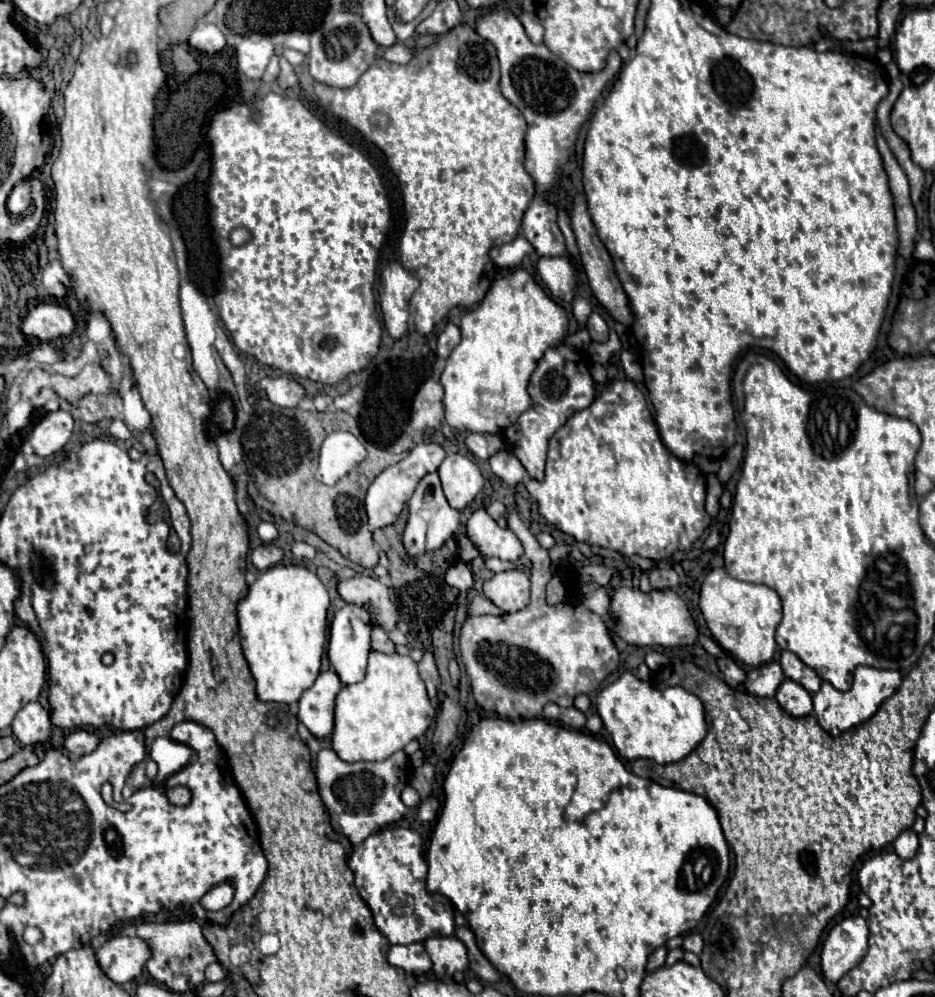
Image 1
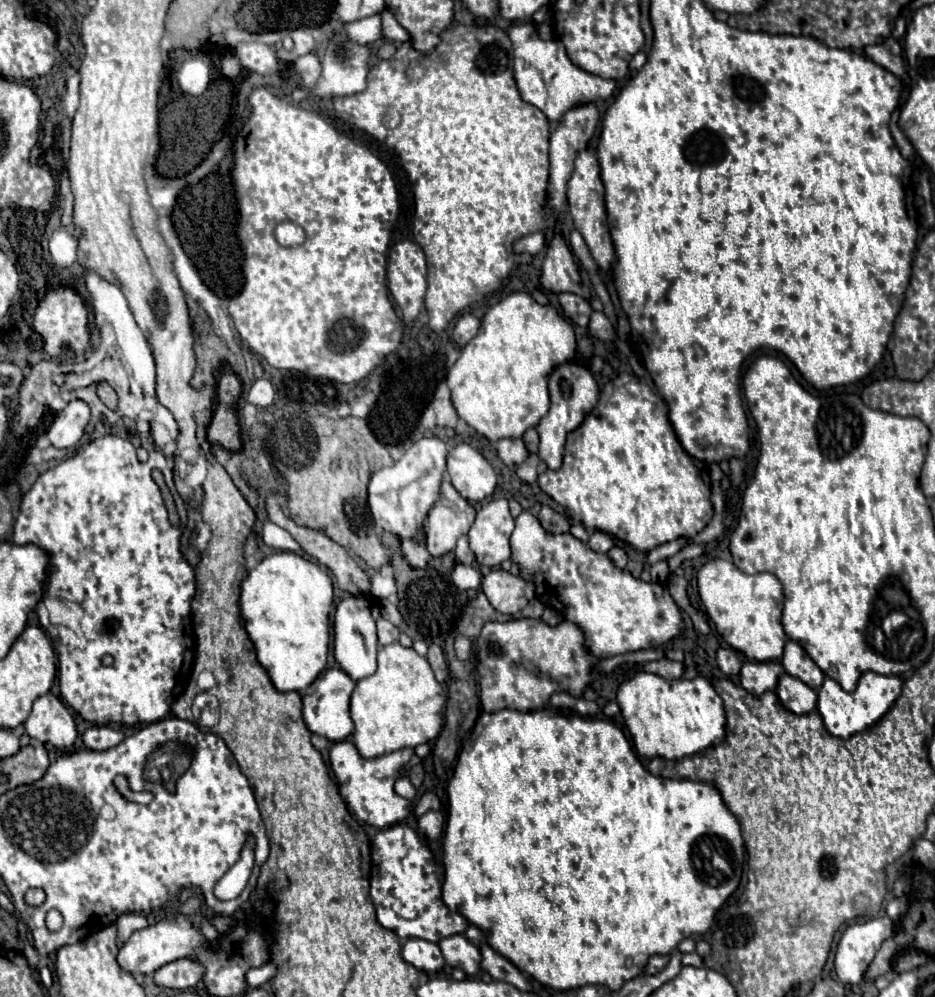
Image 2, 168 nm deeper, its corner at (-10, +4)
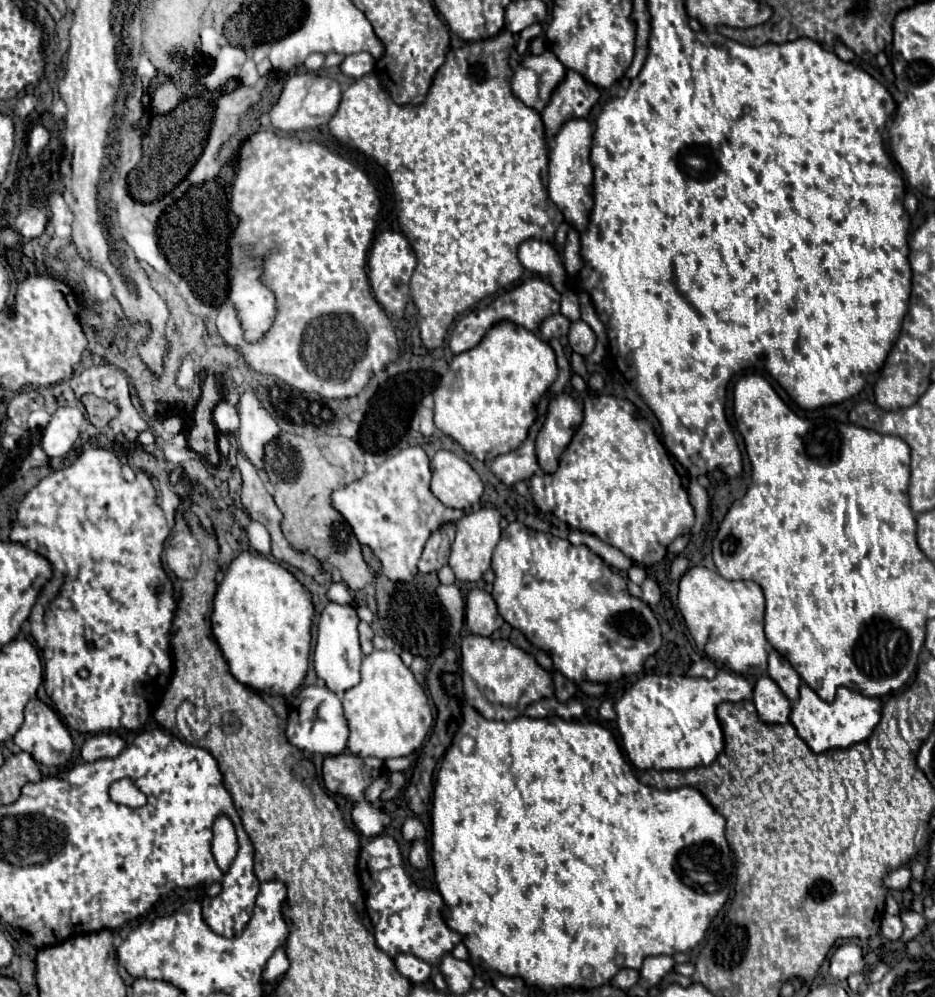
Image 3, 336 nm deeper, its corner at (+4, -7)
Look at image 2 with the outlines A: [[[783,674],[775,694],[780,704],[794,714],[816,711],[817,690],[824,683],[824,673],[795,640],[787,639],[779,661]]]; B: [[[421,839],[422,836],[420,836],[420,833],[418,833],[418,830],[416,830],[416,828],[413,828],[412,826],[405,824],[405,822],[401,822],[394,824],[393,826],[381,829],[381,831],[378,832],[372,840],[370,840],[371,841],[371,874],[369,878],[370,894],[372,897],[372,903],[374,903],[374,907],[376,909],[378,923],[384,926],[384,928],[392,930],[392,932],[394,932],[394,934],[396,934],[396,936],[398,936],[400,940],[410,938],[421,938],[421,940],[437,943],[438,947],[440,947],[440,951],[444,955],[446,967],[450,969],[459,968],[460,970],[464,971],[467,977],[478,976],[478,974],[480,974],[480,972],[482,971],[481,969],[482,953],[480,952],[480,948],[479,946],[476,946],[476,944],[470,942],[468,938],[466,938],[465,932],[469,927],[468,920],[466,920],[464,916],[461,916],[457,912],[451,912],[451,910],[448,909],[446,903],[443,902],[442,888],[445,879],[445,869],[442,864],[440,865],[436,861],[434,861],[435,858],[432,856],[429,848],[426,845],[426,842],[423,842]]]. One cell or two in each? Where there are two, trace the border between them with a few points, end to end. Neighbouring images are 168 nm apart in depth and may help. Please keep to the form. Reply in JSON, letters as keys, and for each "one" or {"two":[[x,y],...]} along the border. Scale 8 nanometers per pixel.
{"A":{"two":[[783,672],[786,671],[793,675],[816,691]]},"B":{"two":[[464,935],[461,933],[448,935],[437,943]]}}

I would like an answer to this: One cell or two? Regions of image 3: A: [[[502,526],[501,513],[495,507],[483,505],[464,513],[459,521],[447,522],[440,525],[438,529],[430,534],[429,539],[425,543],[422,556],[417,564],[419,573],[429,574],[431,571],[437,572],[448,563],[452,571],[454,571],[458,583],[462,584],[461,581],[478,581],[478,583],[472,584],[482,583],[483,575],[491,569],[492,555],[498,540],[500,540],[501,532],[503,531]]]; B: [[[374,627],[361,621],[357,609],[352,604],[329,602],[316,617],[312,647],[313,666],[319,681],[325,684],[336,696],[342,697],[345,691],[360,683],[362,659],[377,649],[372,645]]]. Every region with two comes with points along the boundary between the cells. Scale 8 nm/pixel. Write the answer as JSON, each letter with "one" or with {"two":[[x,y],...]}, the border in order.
{"A":{"two":[[455,522],[454,537],[450,545],[450,552],[447,555],[448,562]]},"B":{"two":[[361,621],[357,628],[361,652],[364,655]]}}

